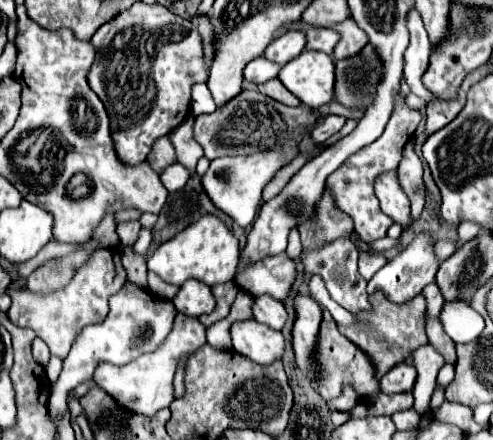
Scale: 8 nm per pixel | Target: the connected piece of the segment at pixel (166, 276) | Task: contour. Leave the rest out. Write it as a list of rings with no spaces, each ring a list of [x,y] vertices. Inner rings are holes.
[[[202,216],[196,224],[178,232],[172,240],[164,242],[148,260],[148,270],[156,272],[162,280],[174,286],[182,286],[186,280],[196,278],[208,286],[224,284],[234,278],[240,262],[240,246],[228,226],[216,216]]]

